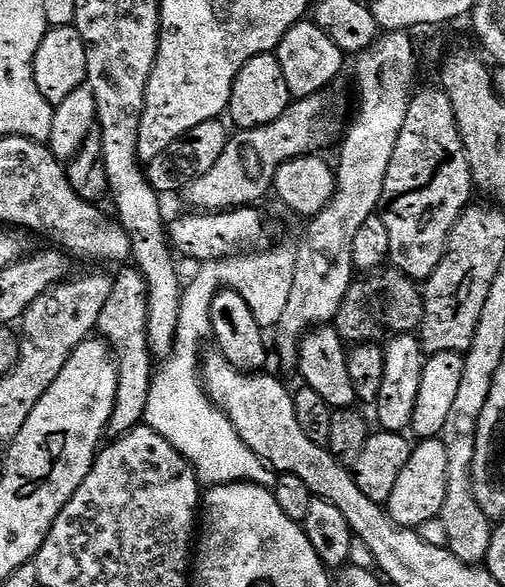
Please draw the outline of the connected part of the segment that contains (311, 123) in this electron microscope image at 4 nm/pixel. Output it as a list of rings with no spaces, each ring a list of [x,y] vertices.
[[[317,94],[301,100],[293,99],[287,110],[274,118],[274,122],[229,135],[222,158],[218,158],[218,162],[214,162],[214,166],[210,166],[202,178],[183,189],[182,196],[196,207],[193,209],[204,214],[259,205],[259,200],[267,192],[269,195],[273,191],[280,167],[294,158],[315,153],[335,134],[336,120],[332,112],[336,116],[343,114],[342,97],[336,96],[331,100],[328,94]]]

